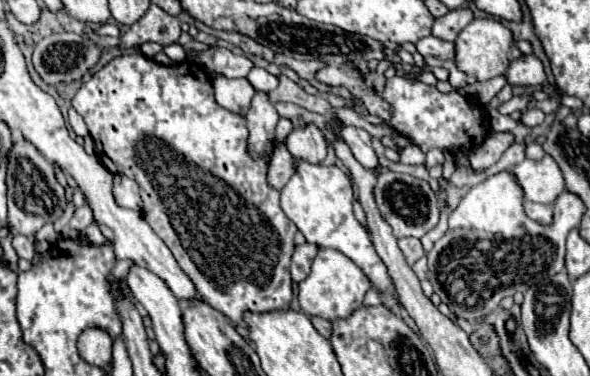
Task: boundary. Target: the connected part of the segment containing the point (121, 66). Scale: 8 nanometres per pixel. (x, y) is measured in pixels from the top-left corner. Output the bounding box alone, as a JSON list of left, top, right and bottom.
[73,54,297,326]

